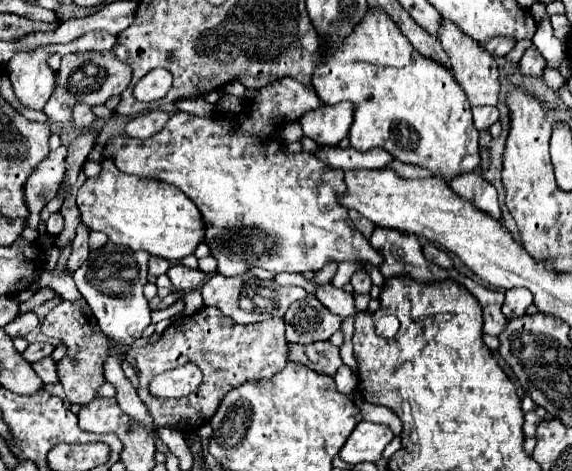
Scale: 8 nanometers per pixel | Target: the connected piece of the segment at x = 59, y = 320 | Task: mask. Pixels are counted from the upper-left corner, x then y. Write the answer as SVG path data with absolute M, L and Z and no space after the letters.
M84 299L78 301L60 301L42 321L42 333L48 337L56 337L66 347L66 355L58 361L58 379L66 391L66 399L76 405L88 405L98 387L104 383L102 379L102 355L106 355L106 337L100 335L100 327L86 307Z

